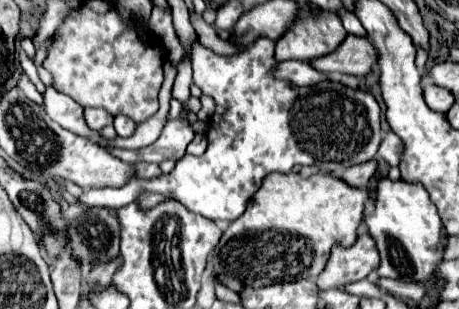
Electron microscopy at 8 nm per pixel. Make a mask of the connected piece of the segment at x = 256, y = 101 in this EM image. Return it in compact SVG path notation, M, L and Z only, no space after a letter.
M260 37L252 45L244 47L240 53L232 57L216 55L212 49L204 49L198 41L192 43L190 49L192 59L192 71L194 71L194 83L202 89L204 95L212 97L216 101L216 115L210 117L206 139L208 149L202 157L182 157L176 167L166 175L154 179L132 179L128 185L122 185L120 189L90 189L84 191L78 201L84 205L104 205L104 207L124 207L128 203L138 201L140 191L144 193L160 193L166 199L180 201L186 209L200 213L214 221L234 221L244 211L248 201L252 199L252 193L258 191L262 179L272 173L288 173L294 165L316 165L318 169L334 169L336 175L340 175L350 165L366 163L376 159L378 147L380 147L380 105L376 103L374 95L364 89L352 89L346 87L340 81L322 81L316 87L296 87L288 81L280 81L272 77L274 71L274 41Z

